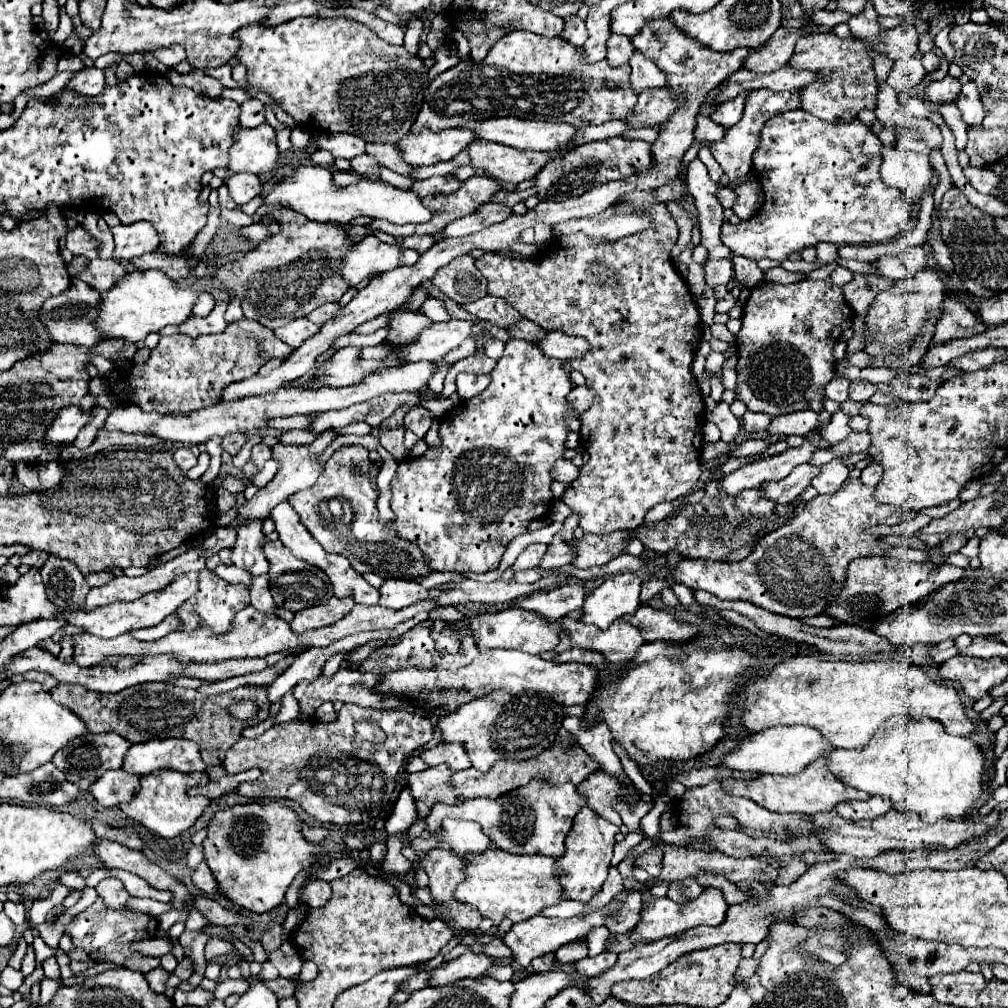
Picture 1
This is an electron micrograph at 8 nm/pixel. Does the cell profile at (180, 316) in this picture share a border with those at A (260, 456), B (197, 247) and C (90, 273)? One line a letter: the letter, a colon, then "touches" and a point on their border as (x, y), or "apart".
A: apart
B: touches (158, 269)
C: touches (117, 281)

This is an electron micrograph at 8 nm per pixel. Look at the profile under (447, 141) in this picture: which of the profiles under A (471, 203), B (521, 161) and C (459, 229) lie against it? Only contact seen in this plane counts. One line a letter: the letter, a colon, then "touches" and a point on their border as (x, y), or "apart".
A: apart
B: touches (469, 144)
C: apart

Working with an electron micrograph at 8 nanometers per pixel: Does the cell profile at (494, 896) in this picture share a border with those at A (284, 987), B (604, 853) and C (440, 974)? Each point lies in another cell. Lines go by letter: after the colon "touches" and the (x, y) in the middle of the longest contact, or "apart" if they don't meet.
A: apart
B: touches (562, 878)
C: apart

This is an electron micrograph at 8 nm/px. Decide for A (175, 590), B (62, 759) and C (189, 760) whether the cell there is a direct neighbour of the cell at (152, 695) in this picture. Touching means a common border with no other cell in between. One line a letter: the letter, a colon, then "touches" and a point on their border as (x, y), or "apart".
A: apart
B: touches (113, 732)
C: touches (178, 737)

